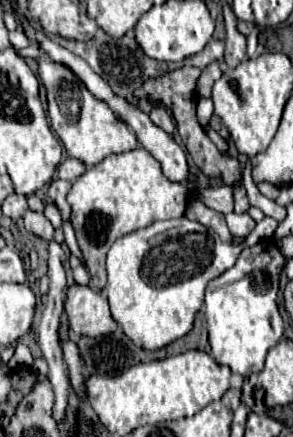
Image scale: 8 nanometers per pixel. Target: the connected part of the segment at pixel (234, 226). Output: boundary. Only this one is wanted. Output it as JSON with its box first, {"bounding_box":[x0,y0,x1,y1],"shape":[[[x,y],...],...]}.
{"bounding_box":[225,213,255,237],"shape":[[[229,213],[229,215],[225,215],[225,221],[227,221],[227,227],[233,237],[247,237],[251,233],[251,229],[255,227],[255,221],[247,213],[243,213],[243,215]]]}

